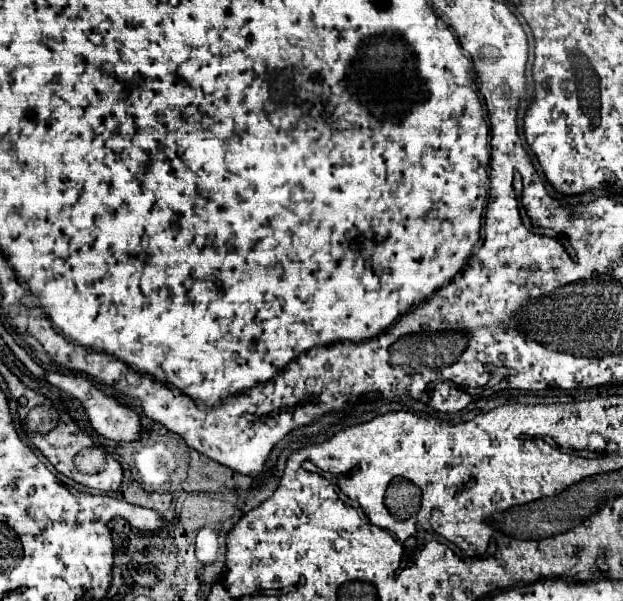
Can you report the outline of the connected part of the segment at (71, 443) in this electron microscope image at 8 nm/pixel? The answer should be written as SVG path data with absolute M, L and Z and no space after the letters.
M65 412L61 414L57 428L53 428L47 434L37 434L31 440L41 450L41 454L55 466L55 470L65 474L67 478L101 492L111 492L121 486L121 478L95 478L77 472L77 468L73 466L73 456L81 448L93 446L93 440L87 434L83 434Z

